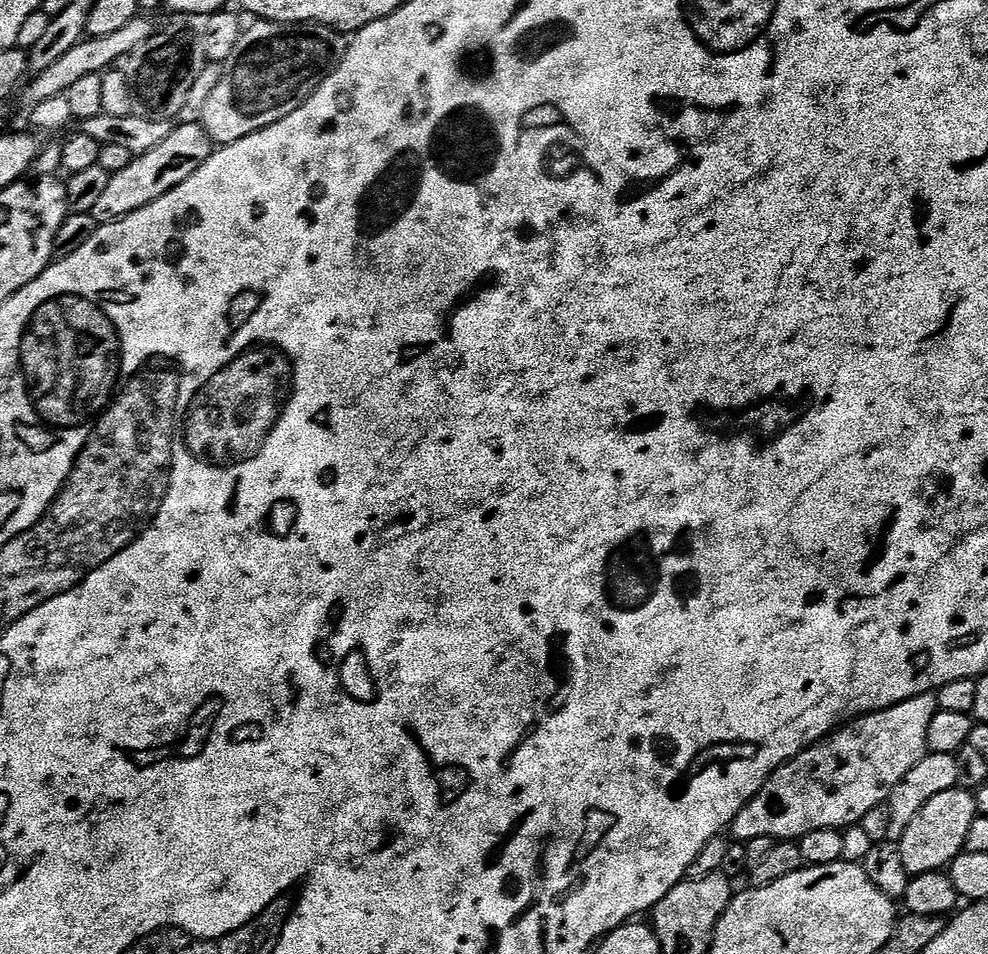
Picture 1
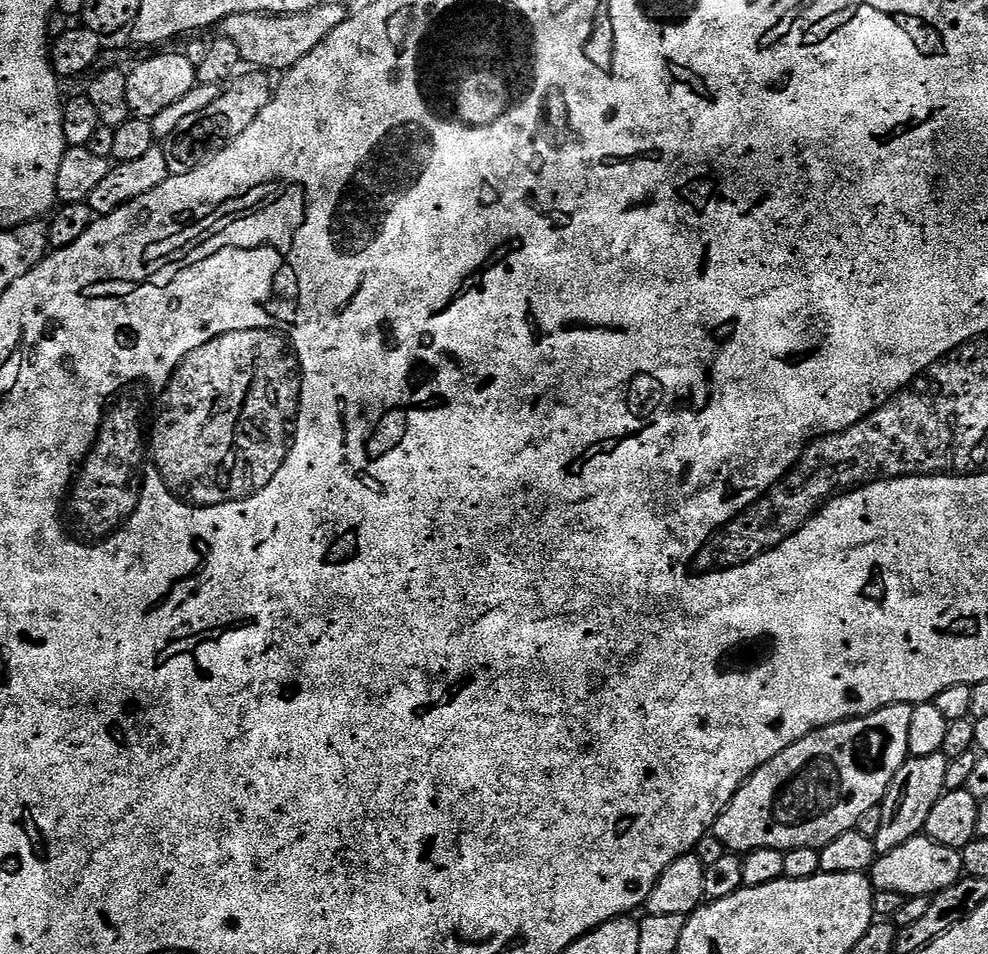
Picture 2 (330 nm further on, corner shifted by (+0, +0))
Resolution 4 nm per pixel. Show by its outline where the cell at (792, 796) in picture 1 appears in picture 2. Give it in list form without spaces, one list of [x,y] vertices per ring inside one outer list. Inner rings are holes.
[[[891,704],[877,712],[871,712],[865,716],[853,716],[851,720],[843,720],[837,724],[831,724],[825,728],[820,728],[812,732],[806,738],[794,742],[782,754],[778,754],[770,762],[763,764],[749,780],[734,794],[734,798],[724,807],[724,813],[716,819],[714,833],[727,848],[727,851],[743,854],[753,852],[755,848],[779,848],[787,850],[798,846],[810,846],[811,848],[823,848],[825,844],[834,842],[838,834],[846,834],[857,827],[856,824],[867,812],[875,813],[880,805],[884,803],[884,795],[888,793],[890,782],[894,782],[894,774],[902,770],[902,766],[910,758],[908,743],[910,742],[910,714],[913,705],[911,704]]]

